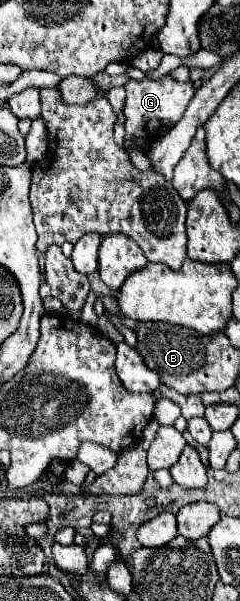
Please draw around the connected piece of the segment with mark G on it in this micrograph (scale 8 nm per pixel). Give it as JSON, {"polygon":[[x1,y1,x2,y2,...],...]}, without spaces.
{"polygon":[[164,75,156,81,154,79,128,81,124,87,126,87,126,107,124,107,124,115,126,115,126,149,128,149,132,137,138,139,140,147,148,149,150,143,158,135,158,127,160,125,174,125,184,115,190,99,196,93,190,81,180,83,180,81,172,79,170,75]]}

